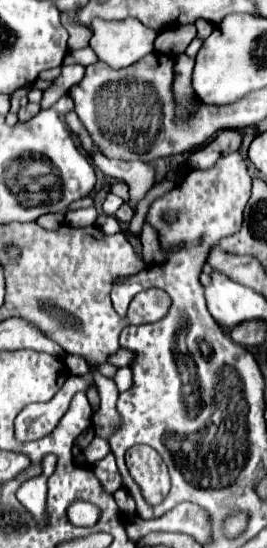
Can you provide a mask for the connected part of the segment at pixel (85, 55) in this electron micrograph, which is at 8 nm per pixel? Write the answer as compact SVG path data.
M85 47L85 49L79 49L79 51L69 51L65 55L65 63L79 63L79 65L91 65L97 61L97 55L93 53L93 49Z

